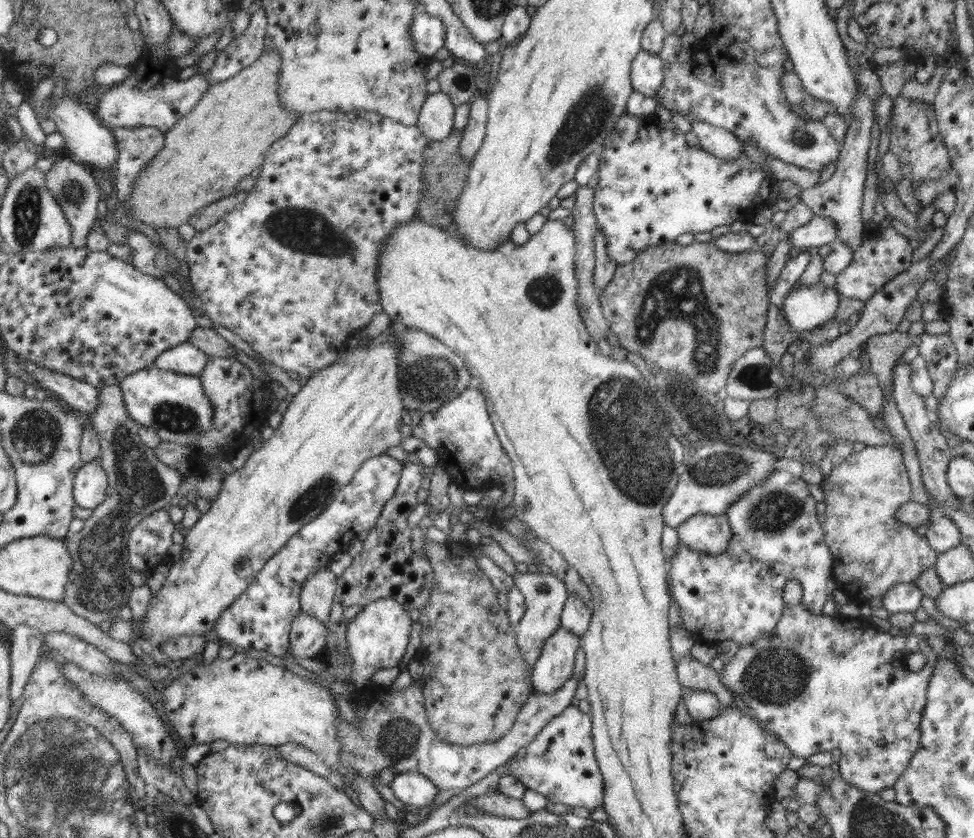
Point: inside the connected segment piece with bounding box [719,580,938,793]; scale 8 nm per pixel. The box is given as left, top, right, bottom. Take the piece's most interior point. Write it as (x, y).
(819, 682)

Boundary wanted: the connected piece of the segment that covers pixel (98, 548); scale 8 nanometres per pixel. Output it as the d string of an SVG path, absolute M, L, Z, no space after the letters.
M119 384L100 388L99 404L90 417L101 440L100 462L107 474L106 499L92 512L80 532L64 538L74 566L62 601L74 614L100 626L115 620L120 608L128 604L133 588L127 545L130 532L142 518L176 501L181 476L160 462L153 449L143 443L139 435L141 425L129 417Z

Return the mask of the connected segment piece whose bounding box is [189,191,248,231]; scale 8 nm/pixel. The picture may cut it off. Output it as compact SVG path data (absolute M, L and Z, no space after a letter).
M235 191L230 196L199 208L196 214L189 218L189 223L196 231L207 229L210 225L216 224L225 214L243 203L247 193L247 191Z

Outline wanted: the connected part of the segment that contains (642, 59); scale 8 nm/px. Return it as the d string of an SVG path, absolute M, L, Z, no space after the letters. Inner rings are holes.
M641 50L631 64L631 82L634 91L654 97L664 82L662 60L656 54Z

